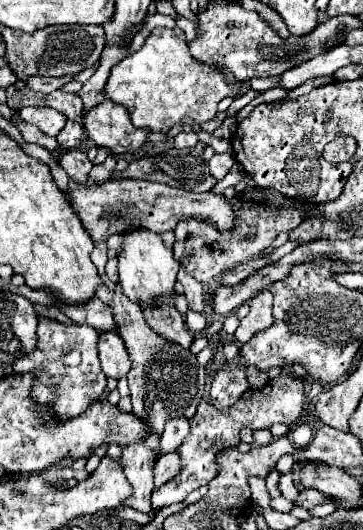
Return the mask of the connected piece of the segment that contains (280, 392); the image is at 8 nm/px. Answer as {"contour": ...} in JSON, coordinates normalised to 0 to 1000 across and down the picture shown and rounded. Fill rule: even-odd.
{"contour":[[[782,704],[755,719],[738,719],[722,734],[683,734],[639,768],[612,772],[612,775],[590,772],[590,764],[573,757],[573,749],[556,753],[540,783],[523,791],[523,817],[490,847],[490,855],[501,862],[501,885],[474,908],[463,908],[446,919],[419,926],[419,960],[435,964],[474,949],[501,949],[518,930],[529,930],[551,915],[573,915],[579,904],[590,904],[590,896],[601,892],[595,855],[617,843],[656,840],[667,806],[744,809],[760,798],[804,802],[826,791],[832,775],[843,772],[843,760],[848,760],[848,753],[837,742],[832,715],[799,711]]]}

